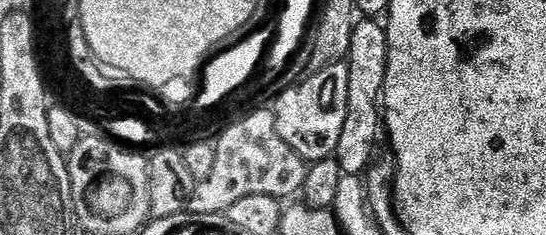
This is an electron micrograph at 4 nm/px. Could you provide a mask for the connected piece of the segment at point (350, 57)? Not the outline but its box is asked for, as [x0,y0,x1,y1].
[336,20,388,175]

